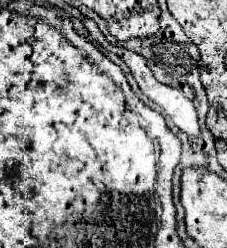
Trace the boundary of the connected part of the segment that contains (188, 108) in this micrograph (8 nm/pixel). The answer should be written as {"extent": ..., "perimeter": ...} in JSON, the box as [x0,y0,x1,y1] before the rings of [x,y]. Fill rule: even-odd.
{"extent":[104,48,199,136],"perimeter":[[[117,48],[117,55],[107,51],[104,54],[115,62],[125,75],[132,75],[131,72],[133,72],[137,84],[141,86],[141,91],[136,89],[136,86],[135,91],[143,103],[151,106],[148,98],[153,100],[161,108],[161,112],[167,114],[175,122],[175,126],[179,130],[183,130],[187,134],[193,134],[193,136],[199,134],[199,122],[197,122],[197,112],[195,112],[193,102],[189,98],[185,98],[185,94],[181,90],[175,90],[175,88],[159,82],[153,76],[151,68],[147,66],[147,62],[141,54],[135,54],[135,52],[125,50],[125,48]],[[126,64],[131,68],[131,72]]]}

